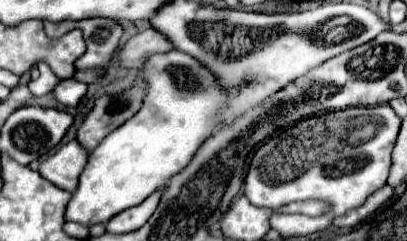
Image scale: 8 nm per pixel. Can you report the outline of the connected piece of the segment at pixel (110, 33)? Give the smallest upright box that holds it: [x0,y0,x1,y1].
[45,17,123,69]

